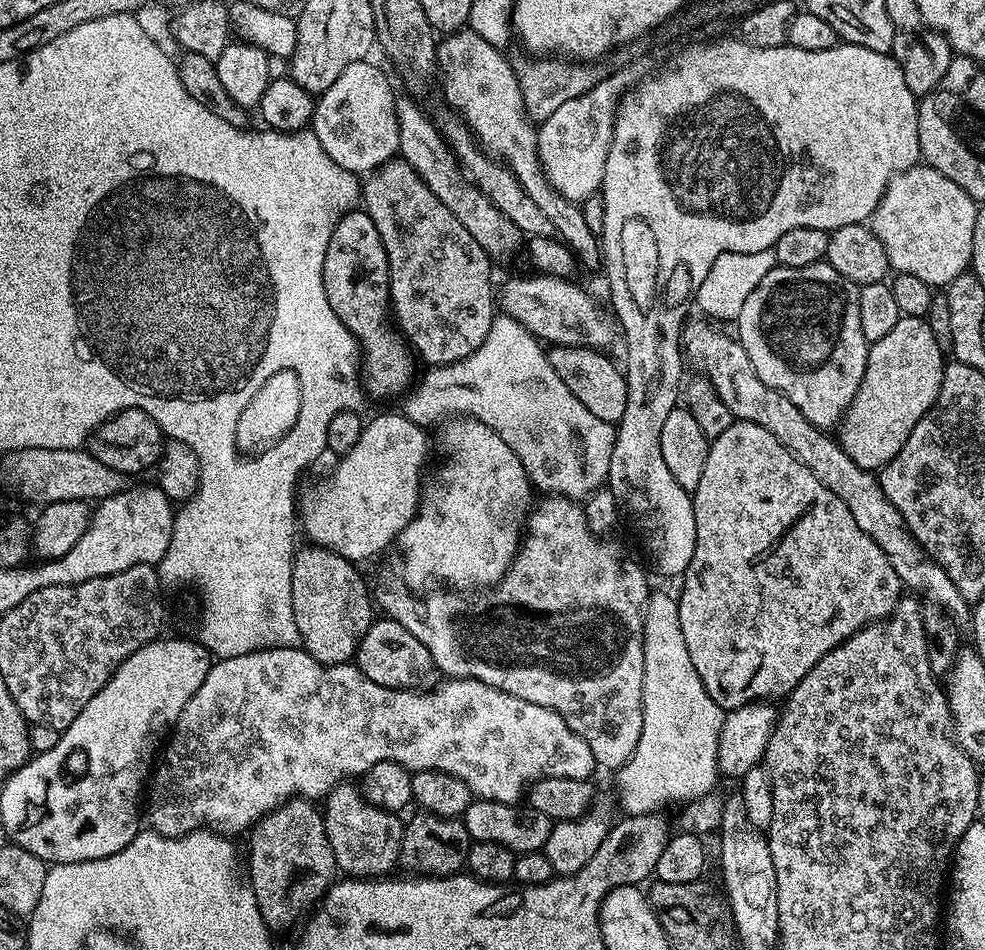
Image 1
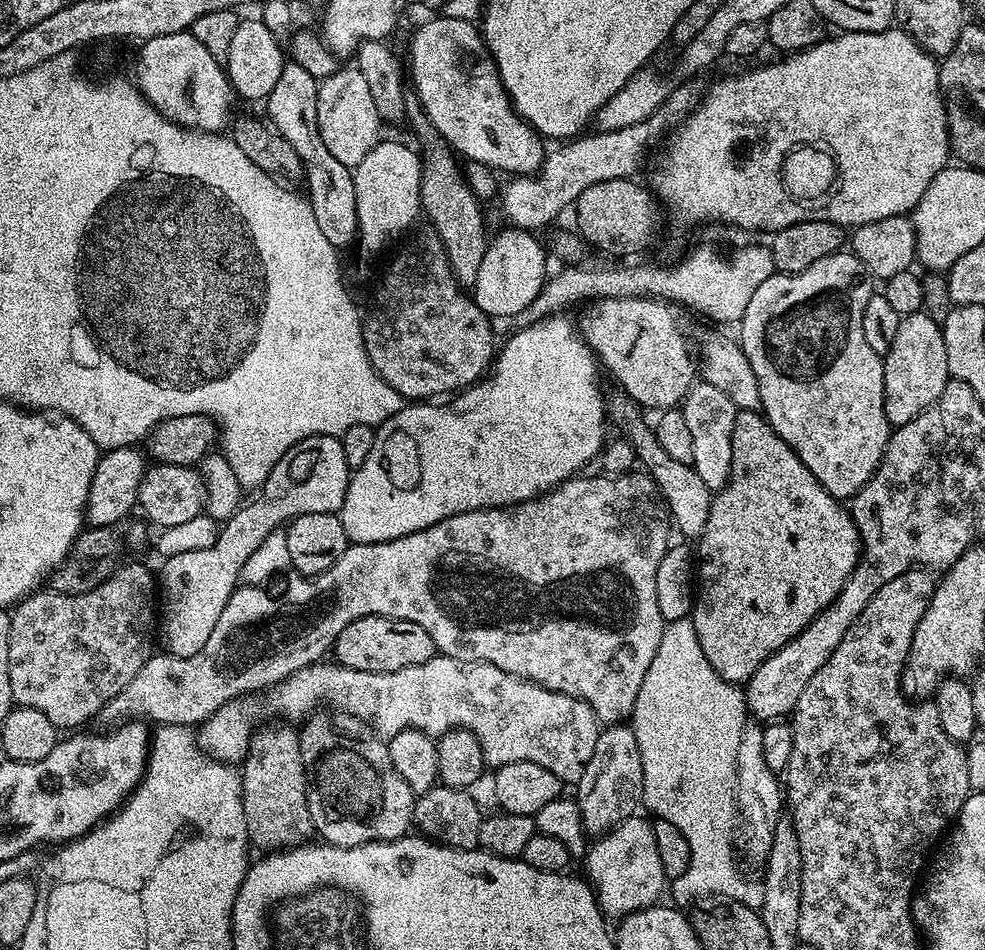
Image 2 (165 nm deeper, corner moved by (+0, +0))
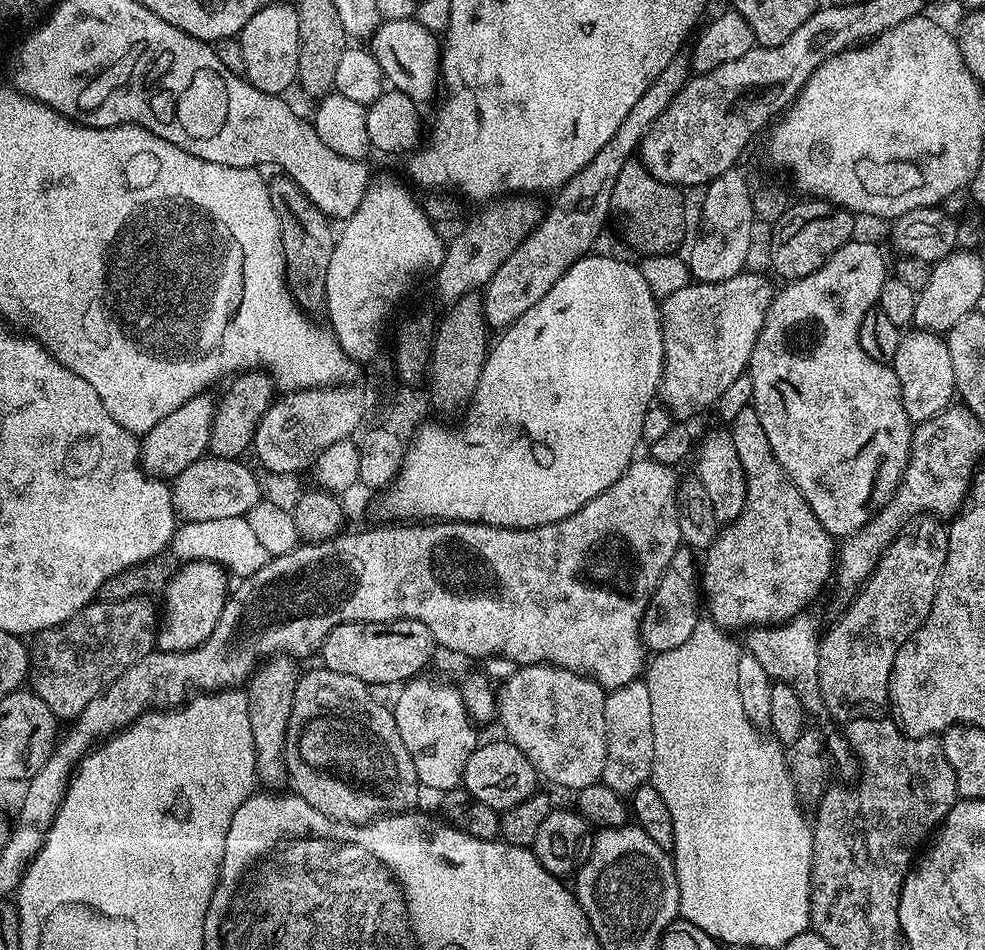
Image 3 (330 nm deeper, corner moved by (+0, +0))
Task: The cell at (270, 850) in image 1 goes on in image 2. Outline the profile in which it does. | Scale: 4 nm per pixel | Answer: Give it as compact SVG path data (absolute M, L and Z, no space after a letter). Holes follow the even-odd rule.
M276 722L273 728L265 732L257 731L248 744L248 755L242 761L240 785L244 793L244 813L248 827L248 839L253 845L264 850L287 850L298 848L313 839L314 829L308 805L308 775L304 772L304 763L300 753L300 734L291 723Z

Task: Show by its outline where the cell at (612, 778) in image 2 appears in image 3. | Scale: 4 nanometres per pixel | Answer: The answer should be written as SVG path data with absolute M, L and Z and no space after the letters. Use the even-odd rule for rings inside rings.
M643 679L631 680L629 684L611 689L604 698L604 721L606 722L606 758L602 782L621 794L631 794L639 784L649 783L654 766L654 718L650 714L650 690Z

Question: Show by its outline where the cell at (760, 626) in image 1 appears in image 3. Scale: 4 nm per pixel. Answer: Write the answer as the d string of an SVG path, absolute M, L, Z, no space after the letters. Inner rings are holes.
M751 406L738 410L738 414L731 417L730 424L734 450L738 450L748 483L746 502L742 514L738 514L730 524L723 525L716 541L706 550L705 556L708 557L702 560L702 596L706 601L707 615L725 630L744 630L749 625L779 625L803 613L809 607L807 604L823 590L824 583L833 579L838 544L818 520L796 483L772 455L770 438L766 438L766 430L762 430L758 410Z

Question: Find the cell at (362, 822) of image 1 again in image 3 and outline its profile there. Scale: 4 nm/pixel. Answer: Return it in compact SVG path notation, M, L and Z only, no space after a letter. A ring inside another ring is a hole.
M323 666L312 668L305 676L303 673L296 681L294 702L290 706L290 716L286 726L284 761L288 767L288 780L290 785L292 784L291 791L295 795L301 796L306 802L310 802L310 806L314 806L314 810L322 810L322 814L326 814L332 820L343 820L345 824L367 824L385 814L395 814L415 809L417 807L416 799L419 798L420 792L422 793L422 785L418 774L414 770L414 762L402 742L402 734L398 734L398 726L396 725L393 709L389 705L387 708L386 705L379 704L368 692L371 692L369 685L356 676L335 672Z

